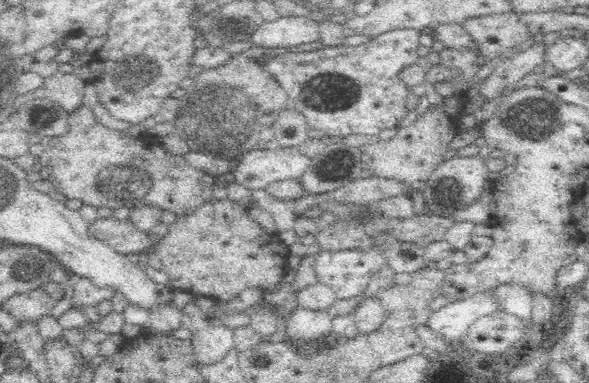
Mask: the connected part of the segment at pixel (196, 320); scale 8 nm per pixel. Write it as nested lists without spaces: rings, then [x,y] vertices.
[[[195,303],[183,309],[181,325],[191,332],[195,361],[204,365],[222,361],[233,347],[233,330],[225,325],[214,326],[210,320]]]

